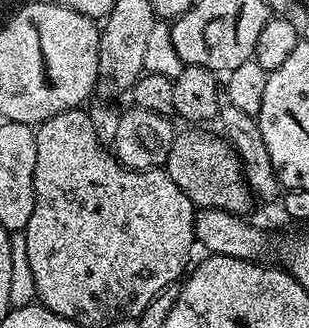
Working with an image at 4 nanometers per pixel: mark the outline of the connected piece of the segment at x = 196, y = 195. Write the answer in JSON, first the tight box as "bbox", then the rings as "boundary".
{"bbox":[164,128,254,216],"boundary":[[[186,128],[186,131],[179,131],[175,135],[172,148],[169,149],[169,154],[166,157],[166,165],[164,167],[166,173],[170,179],[175,181],[176,186],[192,200],[197,209],[222,210],[239,216],[247,215],[247,211],[252,204],[254,205],[254,197],[246,181],[242,161],[237,151],[227,142],[225,137],[218,134],[210,136],[200,130],[203,129]]]}

